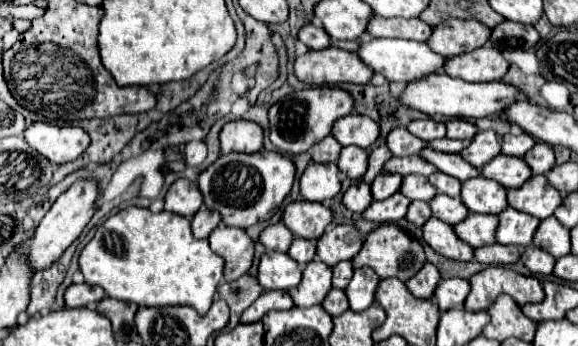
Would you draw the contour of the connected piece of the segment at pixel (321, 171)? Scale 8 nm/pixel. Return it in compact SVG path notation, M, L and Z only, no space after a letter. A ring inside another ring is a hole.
M309 164L301 176L301 196L309 202L325 202L339 194L341 180L335 164Z

